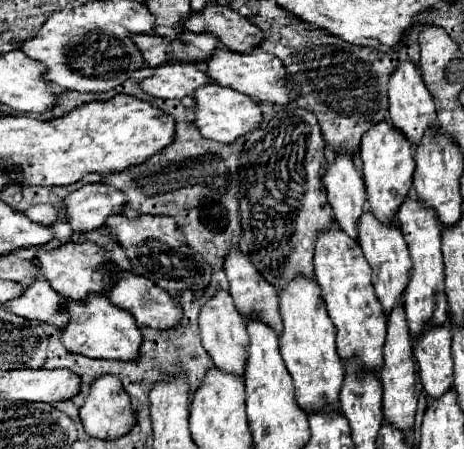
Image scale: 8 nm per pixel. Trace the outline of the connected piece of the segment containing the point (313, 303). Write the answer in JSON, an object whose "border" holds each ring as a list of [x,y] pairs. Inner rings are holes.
{"border":[[[299,277],[281,291],[279,307],[285,327],[283,337],[279,337],[279,347],[285,367],[293,377],[297,405],[305,413],[323,407],[339,411],[339,391],[345,377],[345,363],[335,351],[335,325],[327,315],[325,303],[321,301],[321,287],[315,279]]]}

